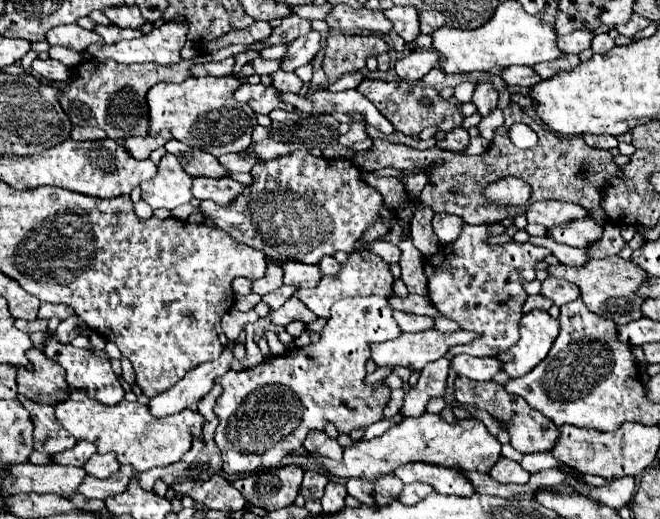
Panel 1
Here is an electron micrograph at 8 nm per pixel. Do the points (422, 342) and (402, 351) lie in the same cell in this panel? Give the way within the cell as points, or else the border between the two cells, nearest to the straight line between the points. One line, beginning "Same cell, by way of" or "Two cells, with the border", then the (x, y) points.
Same cell, by way of (414, 354)

